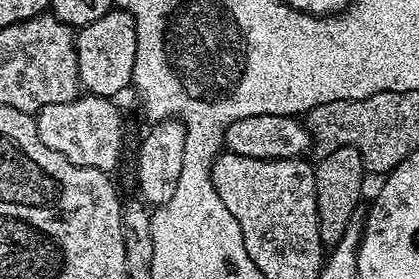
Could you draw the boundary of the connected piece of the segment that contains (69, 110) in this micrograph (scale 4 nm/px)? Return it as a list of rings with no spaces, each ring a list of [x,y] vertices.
[[[83,94],[69,102],[45,106],[35,116],[37,134],[41,134],[41,142],[45,142],[49,150],[57,150],[69,162],[114,173],[123,144],[123,120],[115,103],[105,96]]]

